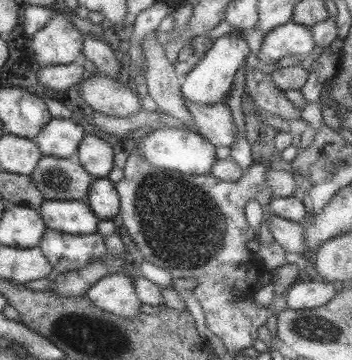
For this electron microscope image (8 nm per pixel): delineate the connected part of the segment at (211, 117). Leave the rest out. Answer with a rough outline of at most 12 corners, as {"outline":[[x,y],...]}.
{"outline":[[184,99],[196,132],[214,147],[236,139],[224,102],[198,105]]}

